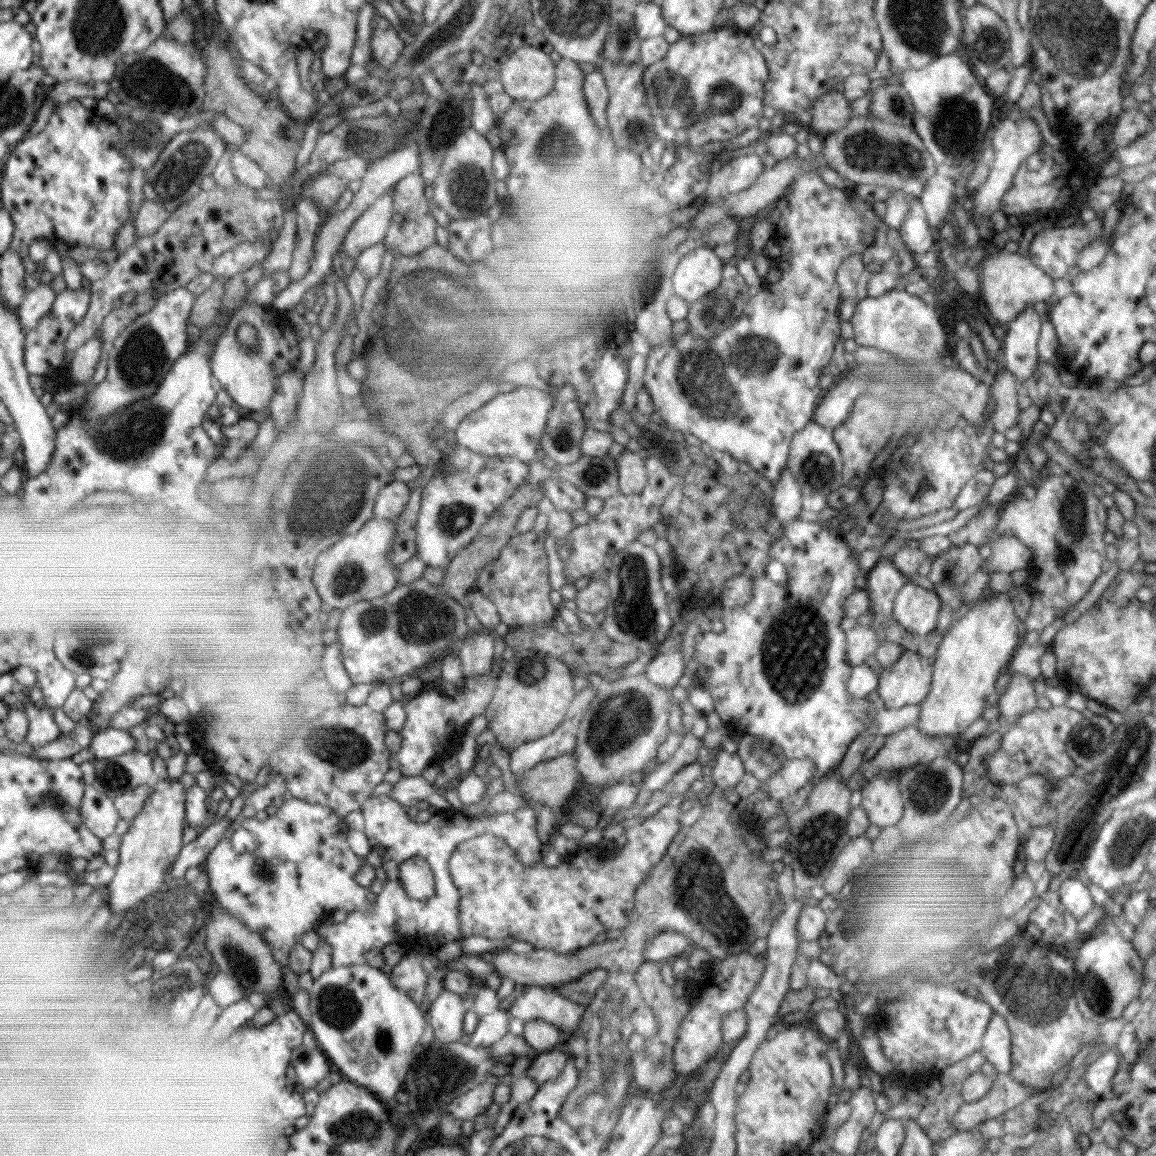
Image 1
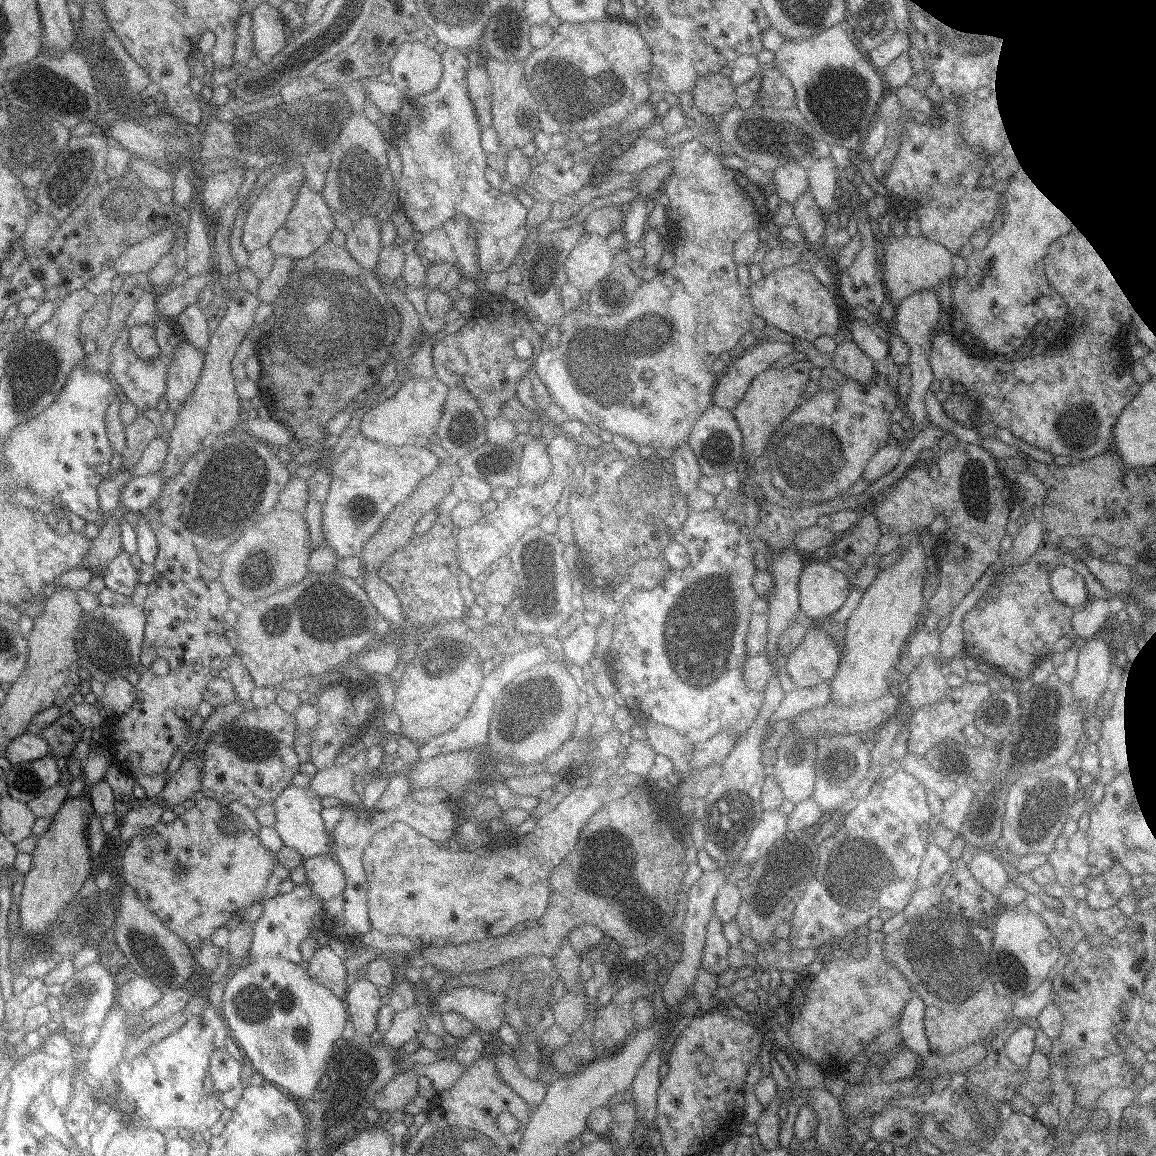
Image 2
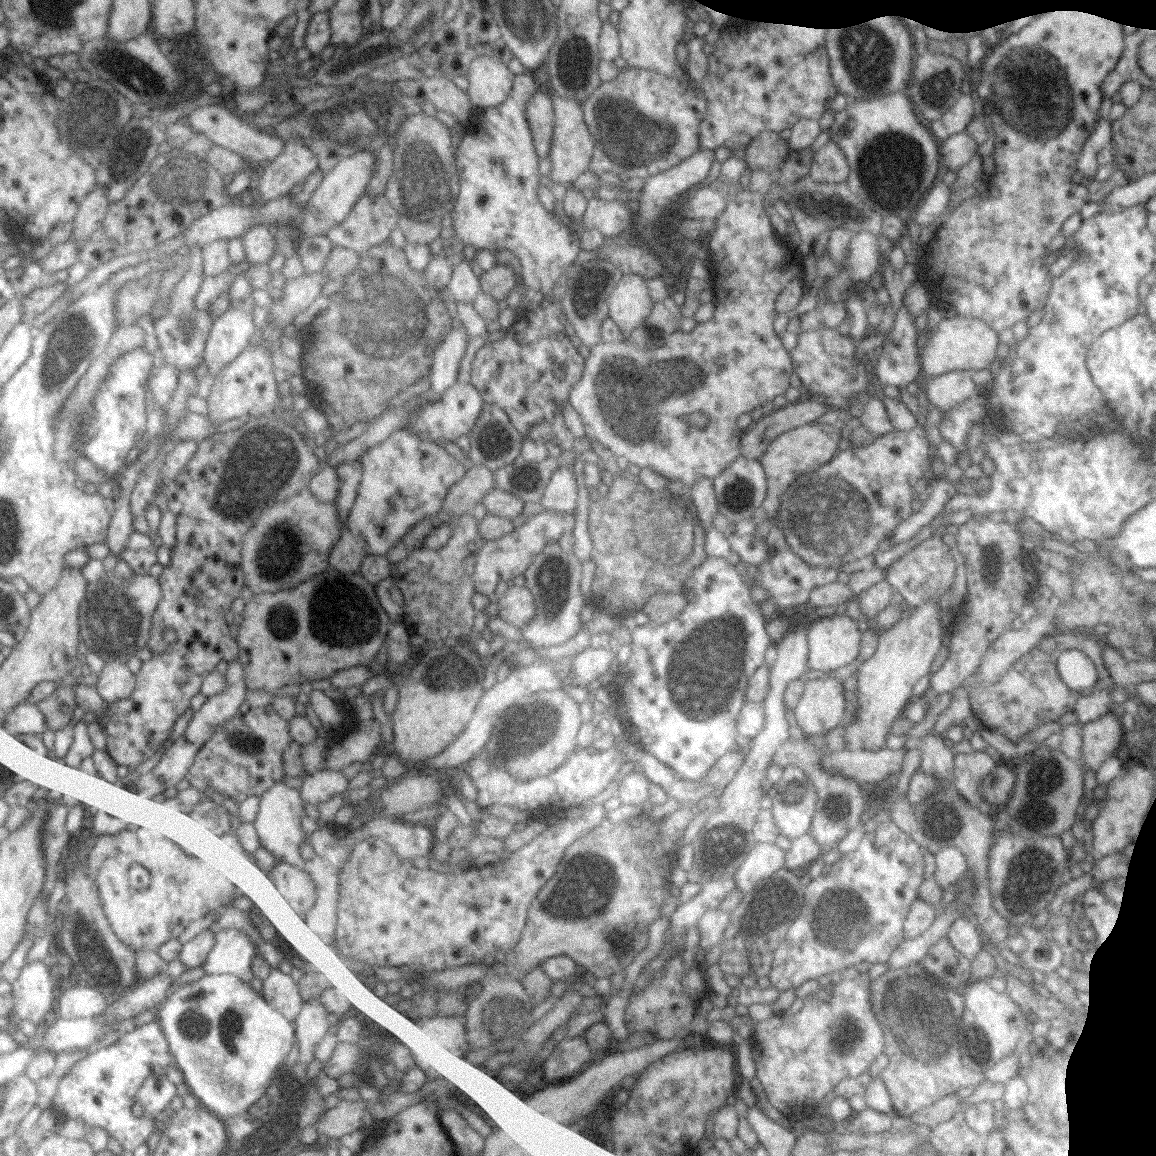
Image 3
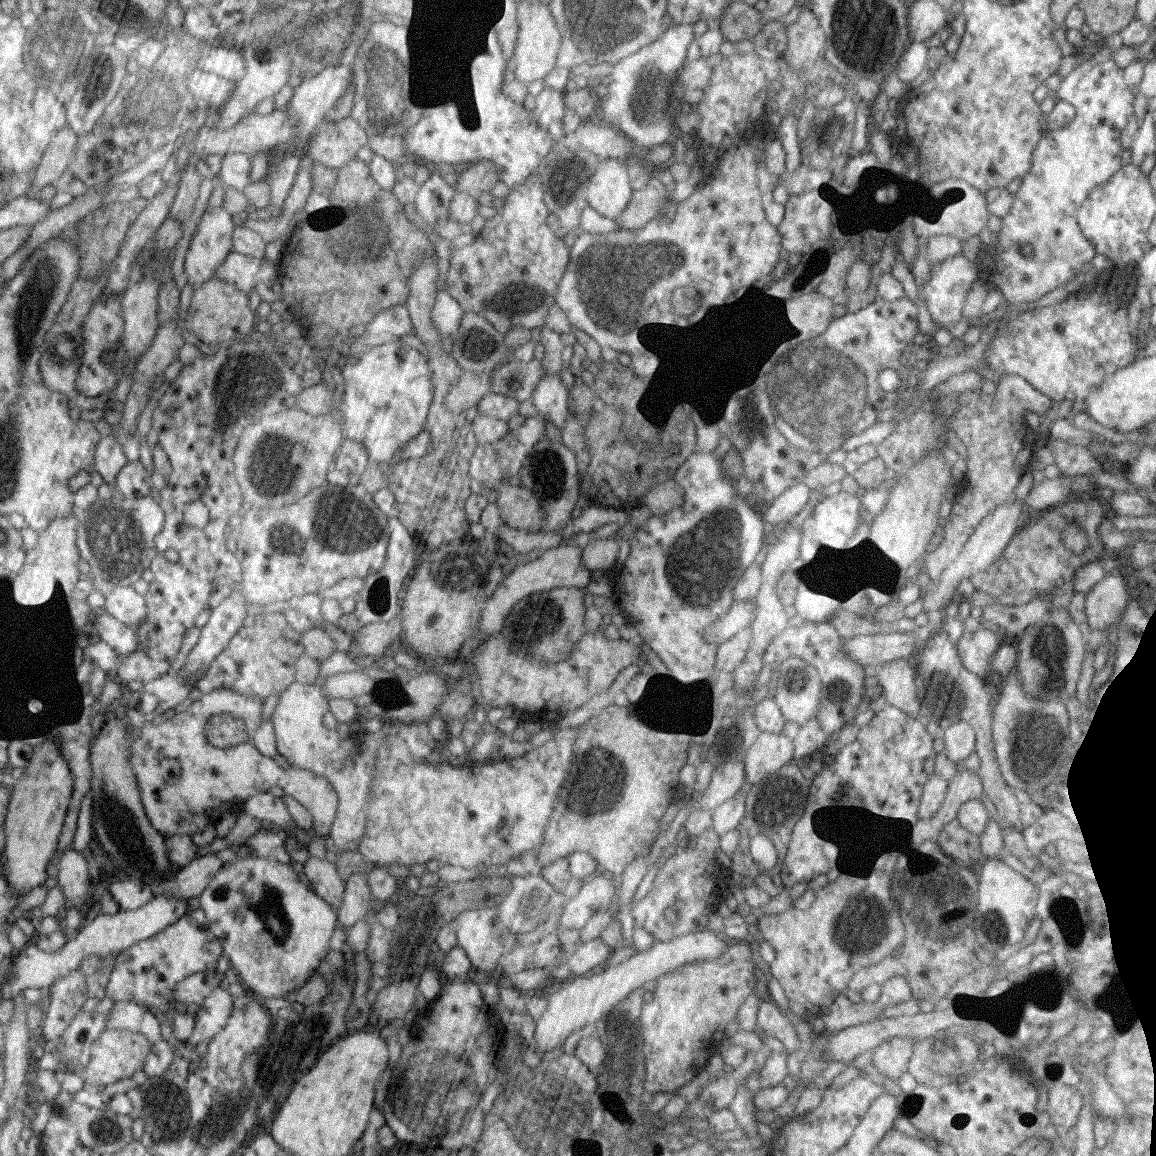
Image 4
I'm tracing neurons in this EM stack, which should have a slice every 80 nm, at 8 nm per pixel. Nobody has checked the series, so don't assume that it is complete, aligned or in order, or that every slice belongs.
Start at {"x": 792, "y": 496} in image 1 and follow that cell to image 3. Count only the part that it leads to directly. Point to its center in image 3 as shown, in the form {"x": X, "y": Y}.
{"x": 701, "y": 494}

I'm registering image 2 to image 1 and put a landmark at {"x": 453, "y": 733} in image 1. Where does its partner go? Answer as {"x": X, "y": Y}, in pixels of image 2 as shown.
{"x": 363, "y": 728}

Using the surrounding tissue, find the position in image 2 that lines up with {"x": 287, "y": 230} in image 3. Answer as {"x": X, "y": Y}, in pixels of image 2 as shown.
{"x": 229, "y": 243}

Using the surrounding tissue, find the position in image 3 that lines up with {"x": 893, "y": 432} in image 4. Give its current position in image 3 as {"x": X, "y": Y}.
{"x": 897, "y": 557}

